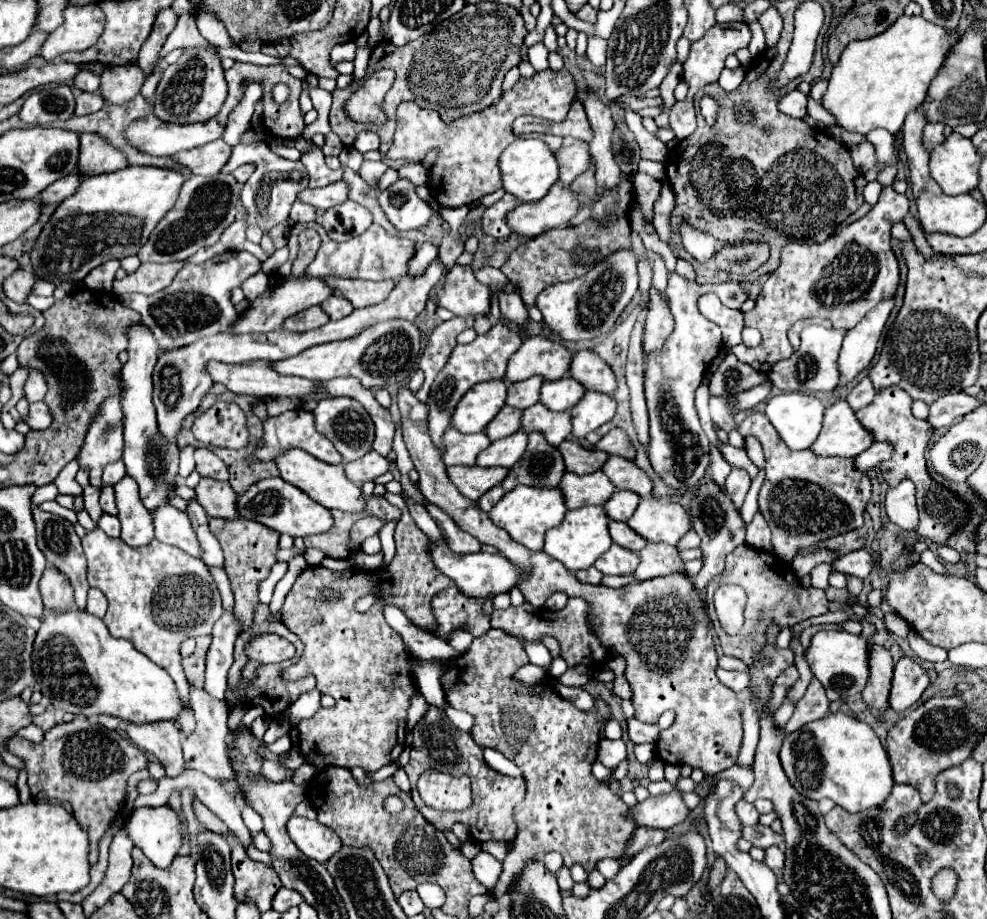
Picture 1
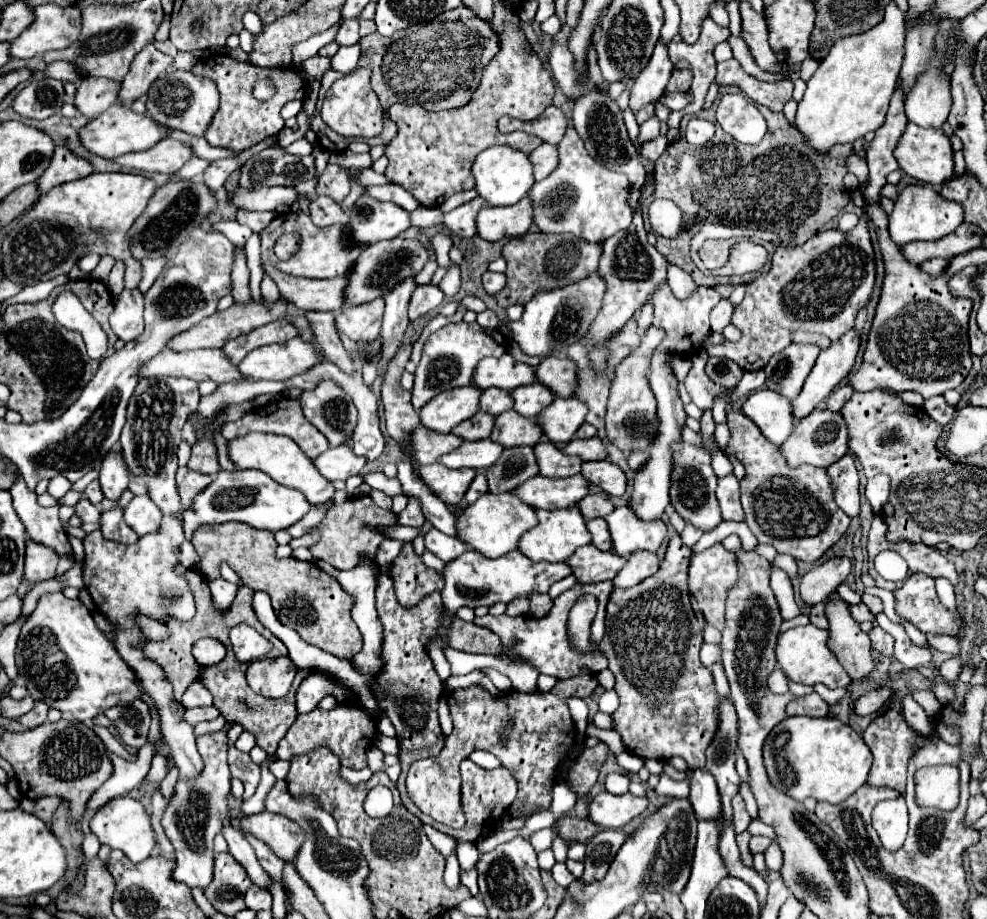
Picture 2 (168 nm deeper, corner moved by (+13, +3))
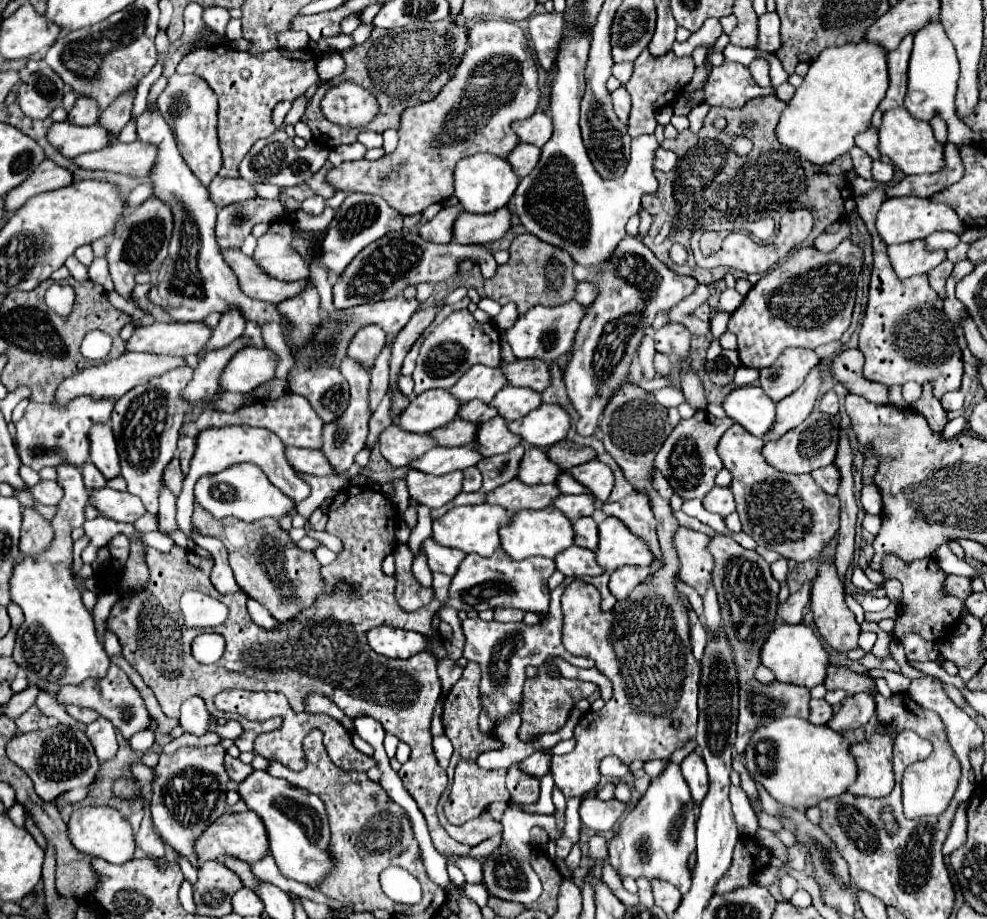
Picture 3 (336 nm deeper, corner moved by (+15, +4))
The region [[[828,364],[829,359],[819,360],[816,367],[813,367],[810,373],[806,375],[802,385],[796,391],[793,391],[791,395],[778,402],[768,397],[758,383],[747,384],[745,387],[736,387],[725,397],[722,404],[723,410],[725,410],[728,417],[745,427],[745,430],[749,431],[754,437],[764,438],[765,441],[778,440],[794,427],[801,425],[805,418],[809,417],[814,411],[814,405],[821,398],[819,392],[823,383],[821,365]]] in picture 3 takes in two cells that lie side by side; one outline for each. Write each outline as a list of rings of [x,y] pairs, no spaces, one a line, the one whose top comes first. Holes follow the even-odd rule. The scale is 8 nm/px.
[[[821,359],[816,367],[811,369],[805,380],[796,391],[776,402],[776,422],[774,430],[767,434],[764,440],[778,440],[791,431],[794,427],[801,425],[805,418],[814,411],[814,405],[819,402],[821,384],[823,377],[821,365],[828,365],[829,359]]]
[[[758,383],[734,388],[725,397],[722,406],[728,417],[754,437],[765,438],[774,430],[776,401],[768,397]]]

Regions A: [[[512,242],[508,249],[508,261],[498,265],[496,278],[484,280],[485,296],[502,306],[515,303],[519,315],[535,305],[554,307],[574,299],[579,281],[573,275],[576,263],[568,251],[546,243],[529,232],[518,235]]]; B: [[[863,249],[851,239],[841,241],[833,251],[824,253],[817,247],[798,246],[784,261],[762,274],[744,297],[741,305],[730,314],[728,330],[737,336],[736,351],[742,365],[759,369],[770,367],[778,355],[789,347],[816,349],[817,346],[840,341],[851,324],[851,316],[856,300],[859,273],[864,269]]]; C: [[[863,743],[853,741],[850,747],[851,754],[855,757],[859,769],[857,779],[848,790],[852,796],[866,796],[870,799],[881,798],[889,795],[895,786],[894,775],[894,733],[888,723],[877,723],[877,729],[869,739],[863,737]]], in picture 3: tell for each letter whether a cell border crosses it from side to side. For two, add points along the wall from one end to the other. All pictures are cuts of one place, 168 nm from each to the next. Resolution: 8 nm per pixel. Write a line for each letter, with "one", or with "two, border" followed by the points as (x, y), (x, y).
A: one
B: one
C: one

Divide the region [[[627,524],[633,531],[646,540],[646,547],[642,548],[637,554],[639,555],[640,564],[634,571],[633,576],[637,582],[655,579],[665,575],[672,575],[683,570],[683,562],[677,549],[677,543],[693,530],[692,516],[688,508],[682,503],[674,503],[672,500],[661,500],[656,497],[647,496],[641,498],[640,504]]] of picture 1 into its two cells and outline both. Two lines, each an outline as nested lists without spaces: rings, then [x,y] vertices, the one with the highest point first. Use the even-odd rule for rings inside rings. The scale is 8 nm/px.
[[[647,496],[640,504],[627,524],[646,542],[664,543],[677,546],[677,543],[693,530],[692,516],[682,503],[661,500]]]
[[[646,542],[639,555],[640,564],[634,571],[633,576],[637,582],[655,579],[665,575],[672,575],[683,570],[683,562],[679,555],[677,546],[664,543]]]

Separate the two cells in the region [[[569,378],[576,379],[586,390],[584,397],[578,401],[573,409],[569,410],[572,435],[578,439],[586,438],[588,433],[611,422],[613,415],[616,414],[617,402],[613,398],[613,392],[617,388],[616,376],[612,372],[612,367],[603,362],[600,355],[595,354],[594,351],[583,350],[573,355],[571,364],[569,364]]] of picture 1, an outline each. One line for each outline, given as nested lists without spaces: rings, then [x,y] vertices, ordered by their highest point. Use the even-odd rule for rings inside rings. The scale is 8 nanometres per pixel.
[[[578,351],[569,364],[569,378],[576,379],[588,391],[613,395],[617,388],[617,380],[612,367],[603,362],[594,351]]]
[[[588,391],[578,404],[569,410],[572,423],[572,435],[581,439],[596,431],[605,423],[611,422],[617,411],[617,402],[613,395]]]

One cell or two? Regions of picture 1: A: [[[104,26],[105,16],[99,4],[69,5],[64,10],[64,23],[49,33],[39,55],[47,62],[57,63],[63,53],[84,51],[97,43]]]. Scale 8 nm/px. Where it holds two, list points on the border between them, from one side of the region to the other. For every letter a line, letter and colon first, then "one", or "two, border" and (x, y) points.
A: one

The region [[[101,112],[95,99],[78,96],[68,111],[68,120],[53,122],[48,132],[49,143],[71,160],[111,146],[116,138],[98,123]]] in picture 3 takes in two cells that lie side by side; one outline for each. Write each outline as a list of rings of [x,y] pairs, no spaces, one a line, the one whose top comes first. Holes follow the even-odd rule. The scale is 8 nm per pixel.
[[[80,95],[73,108],[68,111],[68,120],[75,125],[94,125],[98,123],[102,110],[95,99]]]
[[[66,120],[53,122],[48,132],[48,140],[64,157],[72,160],[78,155],[109,147],[116,138],[99,123],[81,126]]]

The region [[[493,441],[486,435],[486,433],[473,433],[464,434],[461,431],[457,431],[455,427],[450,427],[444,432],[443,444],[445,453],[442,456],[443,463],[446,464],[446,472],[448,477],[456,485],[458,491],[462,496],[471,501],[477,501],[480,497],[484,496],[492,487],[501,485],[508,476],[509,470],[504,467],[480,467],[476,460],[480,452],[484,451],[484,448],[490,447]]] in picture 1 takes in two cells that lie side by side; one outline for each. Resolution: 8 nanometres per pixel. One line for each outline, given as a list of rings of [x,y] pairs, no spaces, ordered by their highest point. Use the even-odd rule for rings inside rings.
[[[451,426],[443,436],[443,463],[446,466],[474,466],[480,452],[490,447],[492,442],[484,432],[464,434]]]
[[[447,466],[448,477],[462,496],[477,501],[492,487],[501,485],[509,470],[504,467]]]

